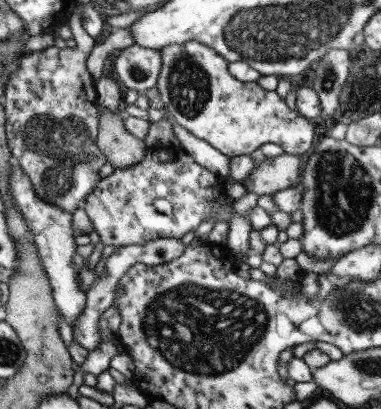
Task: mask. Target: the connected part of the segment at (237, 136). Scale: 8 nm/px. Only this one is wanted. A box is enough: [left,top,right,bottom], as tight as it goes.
[155,41,314,159]

